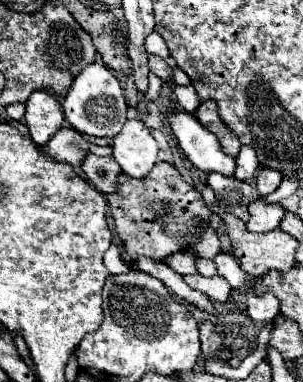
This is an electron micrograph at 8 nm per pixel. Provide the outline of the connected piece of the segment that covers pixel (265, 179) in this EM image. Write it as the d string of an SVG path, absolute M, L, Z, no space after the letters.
M260 169L258 175L256 175L256 181L258 181L256 183L256 189L264 197L264 195L276 191L276 187L282 181L282 175L278 171L274 171L274 169Z

